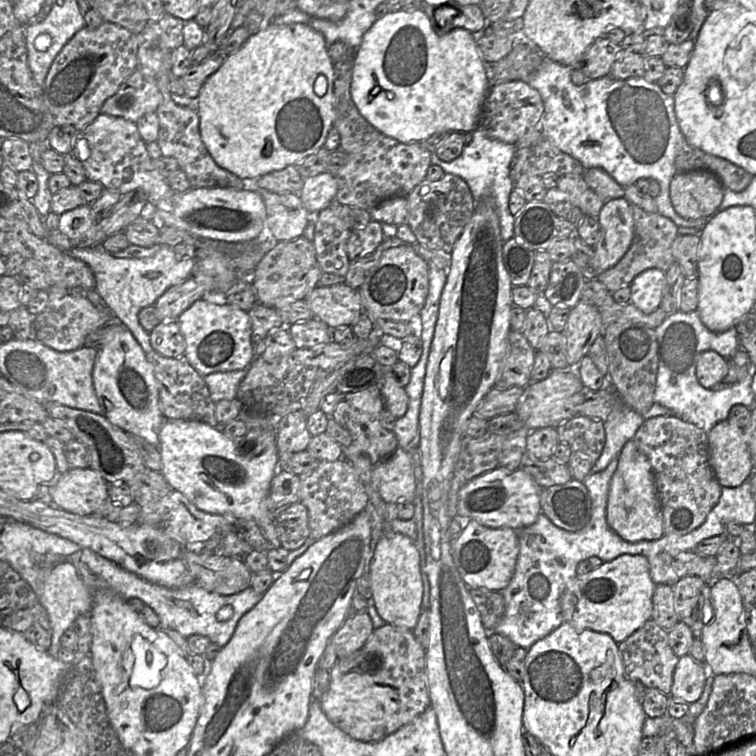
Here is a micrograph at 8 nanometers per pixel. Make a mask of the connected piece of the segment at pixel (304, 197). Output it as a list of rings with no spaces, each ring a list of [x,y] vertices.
[[[329,172],[304,179],[299,196],[312,216],[328,207],[335,200],[338,184],[334,175]]]

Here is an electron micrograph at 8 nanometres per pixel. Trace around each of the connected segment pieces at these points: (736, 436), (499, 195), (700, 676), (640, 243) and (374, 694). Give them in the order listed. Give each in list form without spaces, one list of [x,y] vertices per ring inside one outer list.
[[[728,419],[707,433],[709,461],[722,487],[737,487],[749,478],[754,467],[744,430]]]
[[[481,128],[472,133],[472,140],[465,144],[462,153],[451,162],[445,162],[437,157],[435,152],[431,154],[431,163],[440,166],[444,173],[457,175],[469,186],[475,202],[481,199],[492,198],[499,217],[500,231],[503,242],[514,236],[514,218],[509,211],[509,197],[514,187],[510,177],[509,166],[514,158],[516,147],[513,144],[504,143],[489,138]]]
[[[689,654],[683,655],[675,667],[669,696],[690,705],[702,695],[705,682],[706,665]]]
[[[631,204],[631,210],[634,219],[634,236],[629,249],[613,267],[597,275],[597,280],[603,283],[611,293],[621,287],[630,286],[638,274],[649,268],[657,268],[665,272],[675,261],[672,244],[678,235],[678,226],[660,213],[646,212],[638,205]]]
[[[385,623],[382,627],[374,628],[373,632],[361,649],[347,658],[338,659],[329,672],[329,687],[322,698],[319,700],[321,708],[327,718],[335,726],[356,740],[363,742],[377,742],[394,733],[402,726],[410,723],[418,715],[423,713],[427,707],[430,706],[430,696],[427,683],[426,649],[423,648],[421,644],[416,640],[412,630],[397,628],[388,623]]]

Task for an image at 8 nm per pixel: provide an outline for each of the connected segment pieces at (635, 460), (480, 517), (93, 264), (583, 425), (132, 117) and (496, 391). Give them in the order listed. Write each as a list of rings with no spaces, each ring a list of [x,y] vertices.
[[[633,439],[625,443],[618,456],[609,487],[606,519],[610,528],[628,542],[658,540],[664,535],[663,513],[652,466]]]
[[[495,468],[467,481],[459,490],[457,515],[490,528],[520,530],[532,525],[541,513],[541,487],[522,469]]]
[[[187,243],[172,247],[161,245],[158,252],[147,258],[117,258],[101,246],[86,248],[74,247],[67,252],[82,260],[92,270],[96,280],[96,291],[104,305],[128,329],[131,325],[140,326],[138,314],[142,308],[154,306],[157,299],[170,287],[183,283],[192,274],[195,266],[196,248]]]
[[[582,414],[566,420],[556,427],[558,439],[570,446],[572,452],[585,453],[593,465],[605,444],[604,422]]]
[[[136,69],[119,87],[117,92],[103,103],[100,113],[137,123],[147,113],[156,112],[161,102],[161,93],[156,78]]]
[[[493,387],[481,400],[473,415],[490,420],[497,415],[515,411],[525,387],[507,389]]]

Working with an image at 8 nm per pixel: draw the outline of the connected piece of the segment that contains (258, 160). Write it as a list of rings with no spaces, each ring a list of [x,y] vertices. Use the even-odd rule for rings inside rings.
[[[265,23],[207,78],[195,100],[195,108],[201,139],[221,168],[242,179],[257,179],[289,165],[297,165],[324,147],[335,120],[334,62],[328,55],[323,34],[302,23]]]

